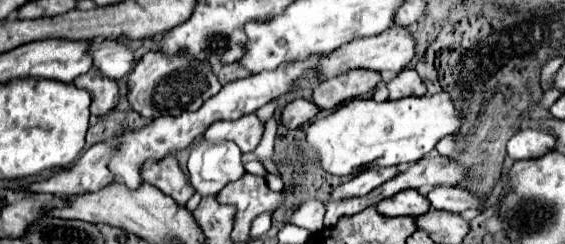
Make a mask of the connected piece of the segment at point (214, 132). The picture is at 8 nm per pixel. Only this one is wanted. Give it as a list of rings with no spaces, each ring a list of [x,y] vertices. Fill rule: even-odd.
[[[247,114],[237,120],[217,120],[213,122],[205,136],[209,140],[233,140],[241,146],[241,152],[253,152],[261,142],[265,130],[265,122],[257,118],[257,114]]]

